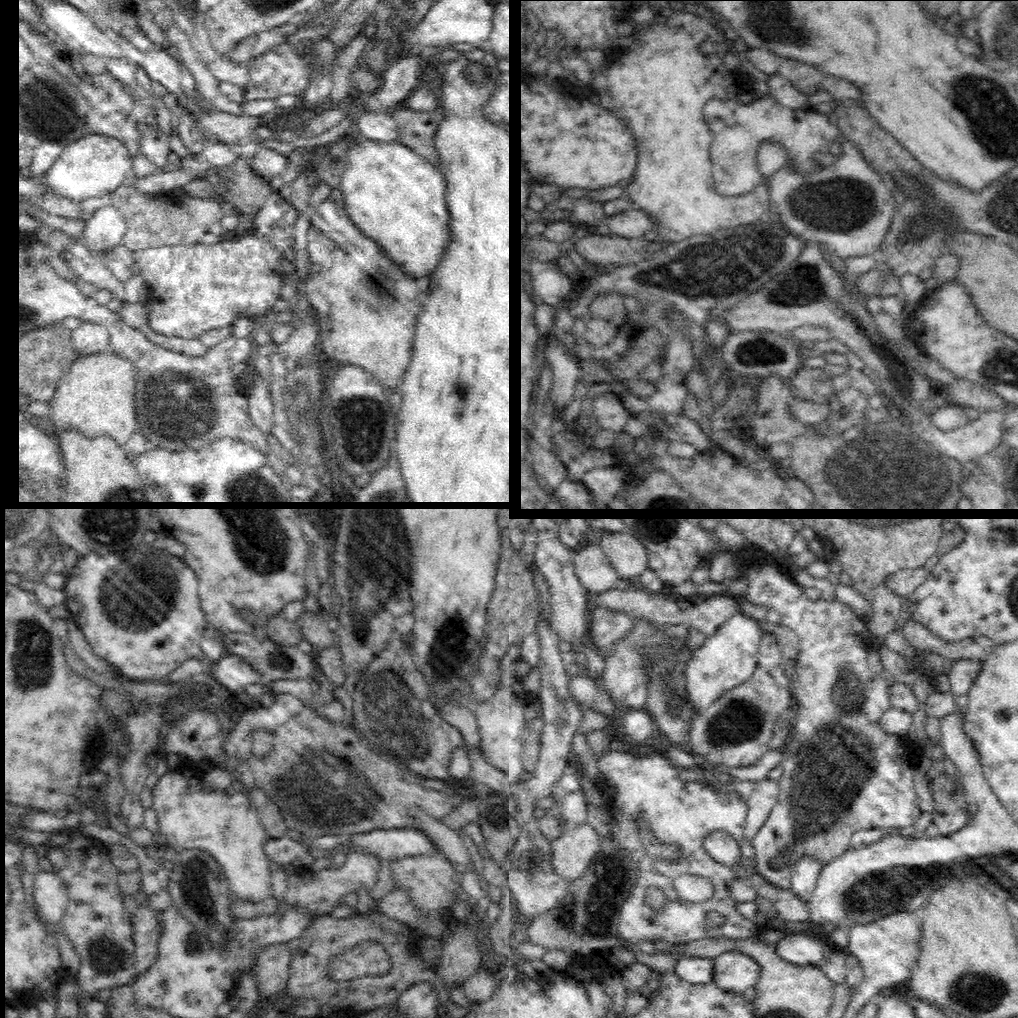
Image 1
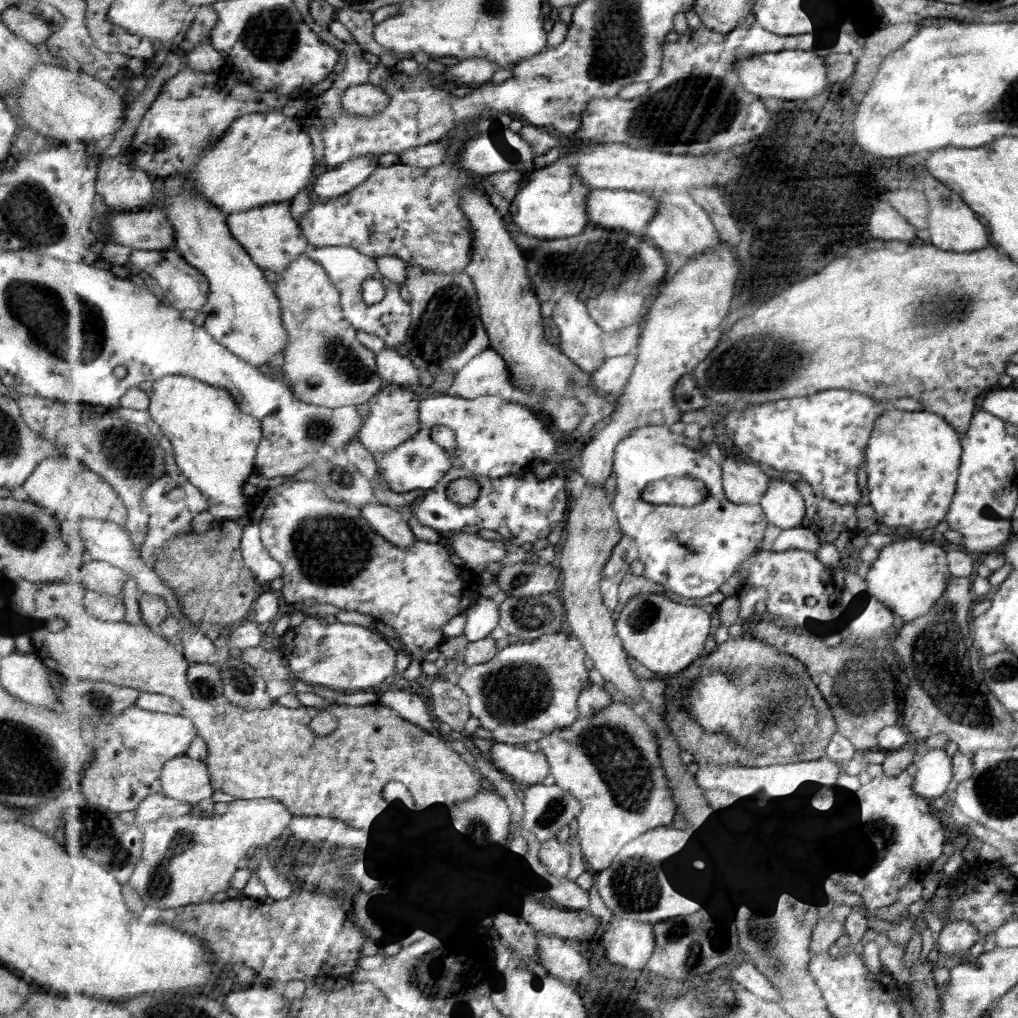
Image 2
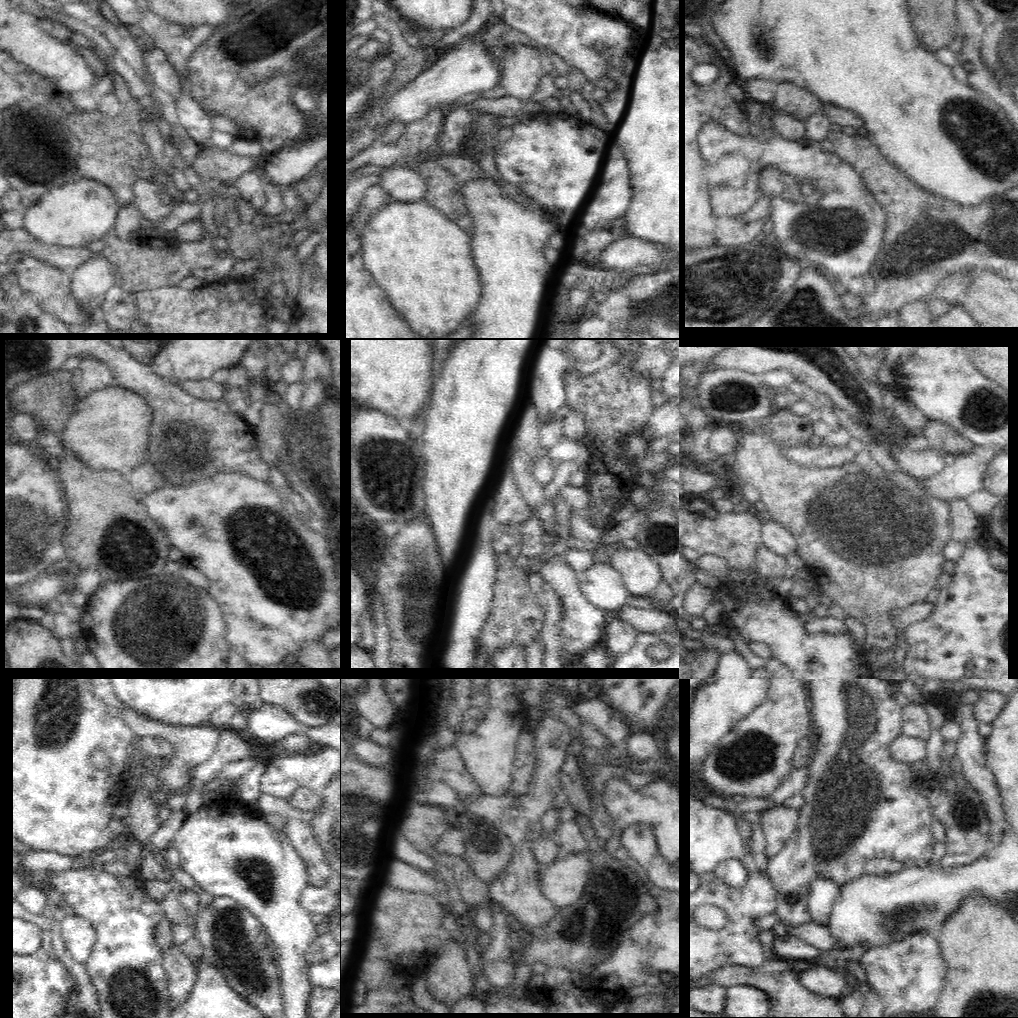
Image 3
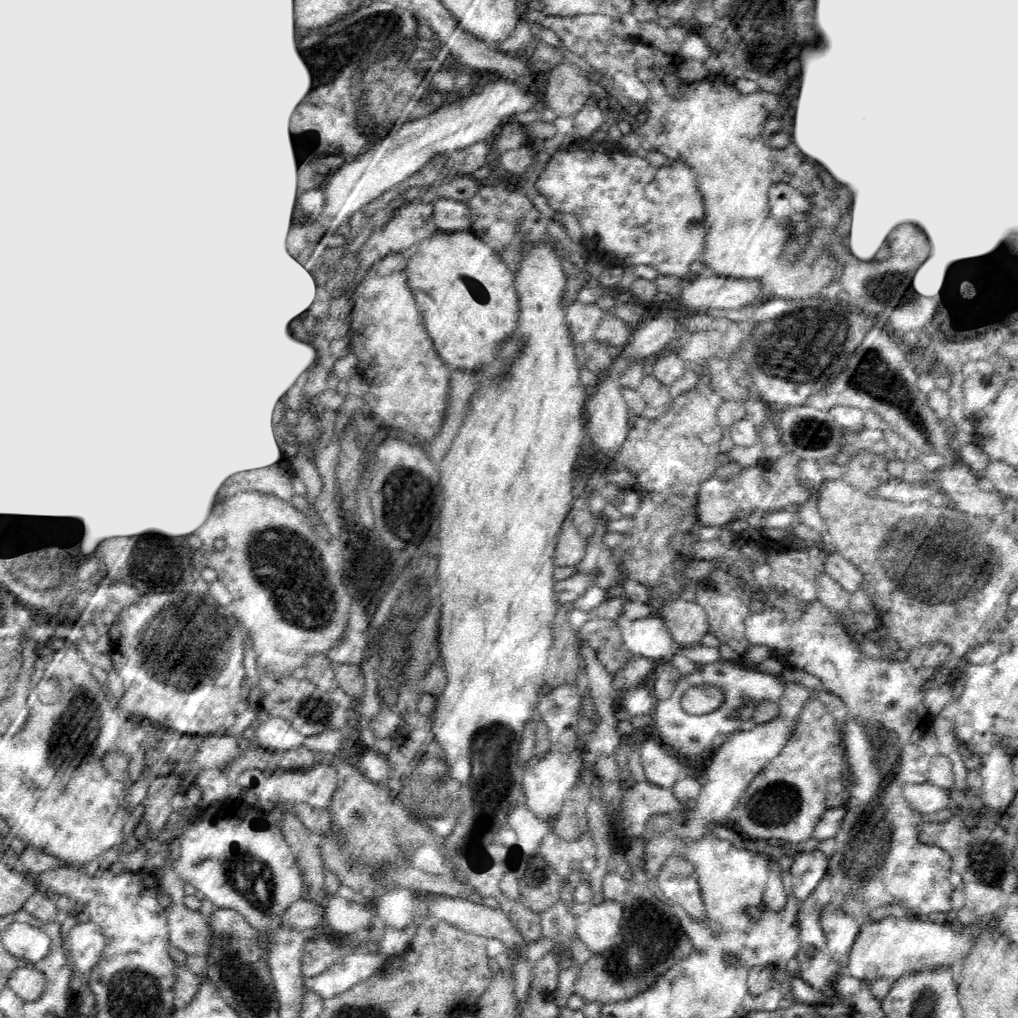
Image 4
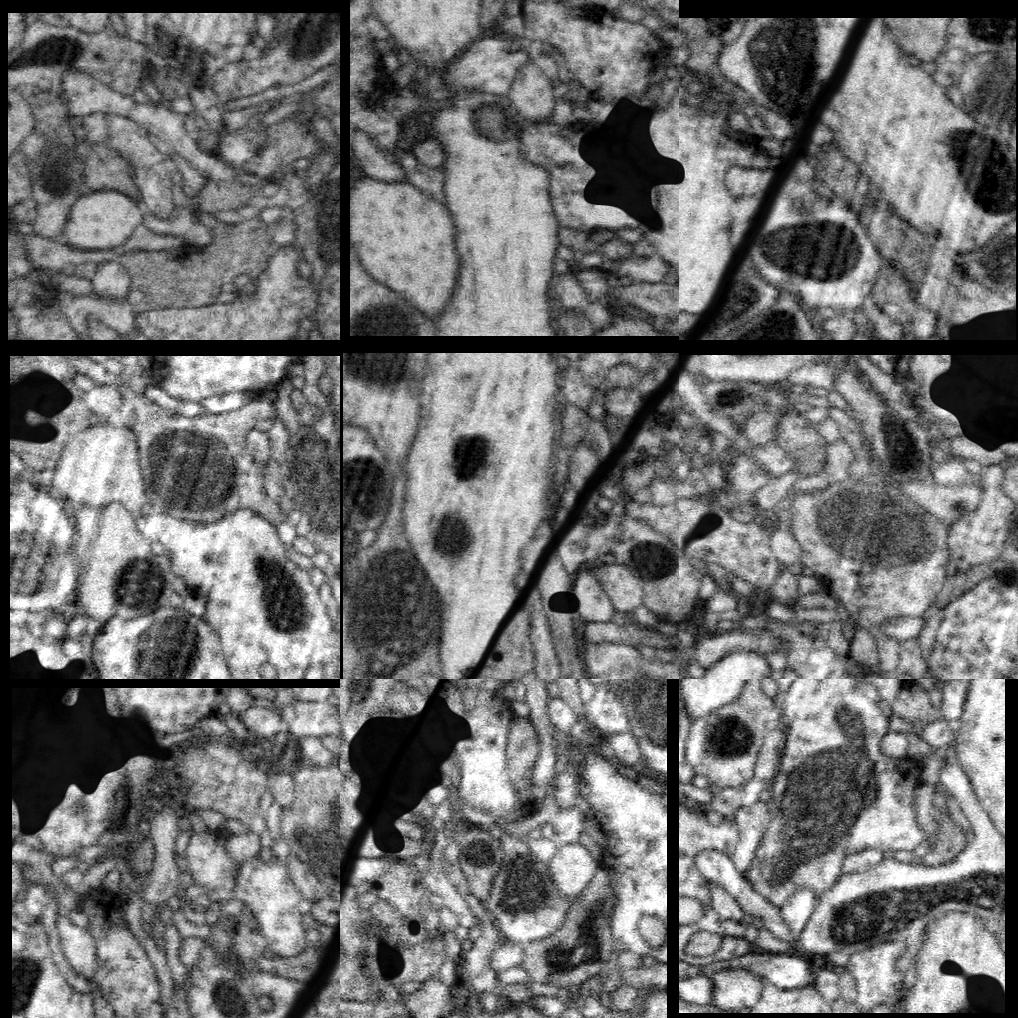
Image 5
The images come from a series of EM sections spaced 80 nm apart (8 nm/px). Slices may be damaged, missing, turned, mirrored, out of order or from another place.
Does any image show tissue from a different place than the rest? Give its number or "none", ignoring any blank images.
2

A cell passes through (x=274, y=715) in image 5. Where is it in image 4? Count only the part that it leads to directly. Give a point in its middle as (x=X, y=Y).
(x=278, y=735)

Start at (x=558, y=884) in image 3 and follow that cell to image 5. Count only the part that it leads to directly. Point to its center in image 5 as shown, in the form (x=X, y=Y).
(x=574, y=867)

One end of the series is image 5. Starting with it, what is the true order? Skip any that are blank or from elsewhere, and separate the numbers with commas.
5, 1, 3, 4

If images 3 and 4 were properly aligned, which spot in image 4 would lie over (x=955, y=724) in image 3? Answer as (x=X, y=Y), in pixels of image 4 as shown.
(x=984, y=775)

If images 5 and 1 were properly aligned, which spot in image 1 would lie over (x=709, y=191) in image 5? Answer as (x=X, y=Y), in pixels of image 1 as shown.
(x=692, y=123)

